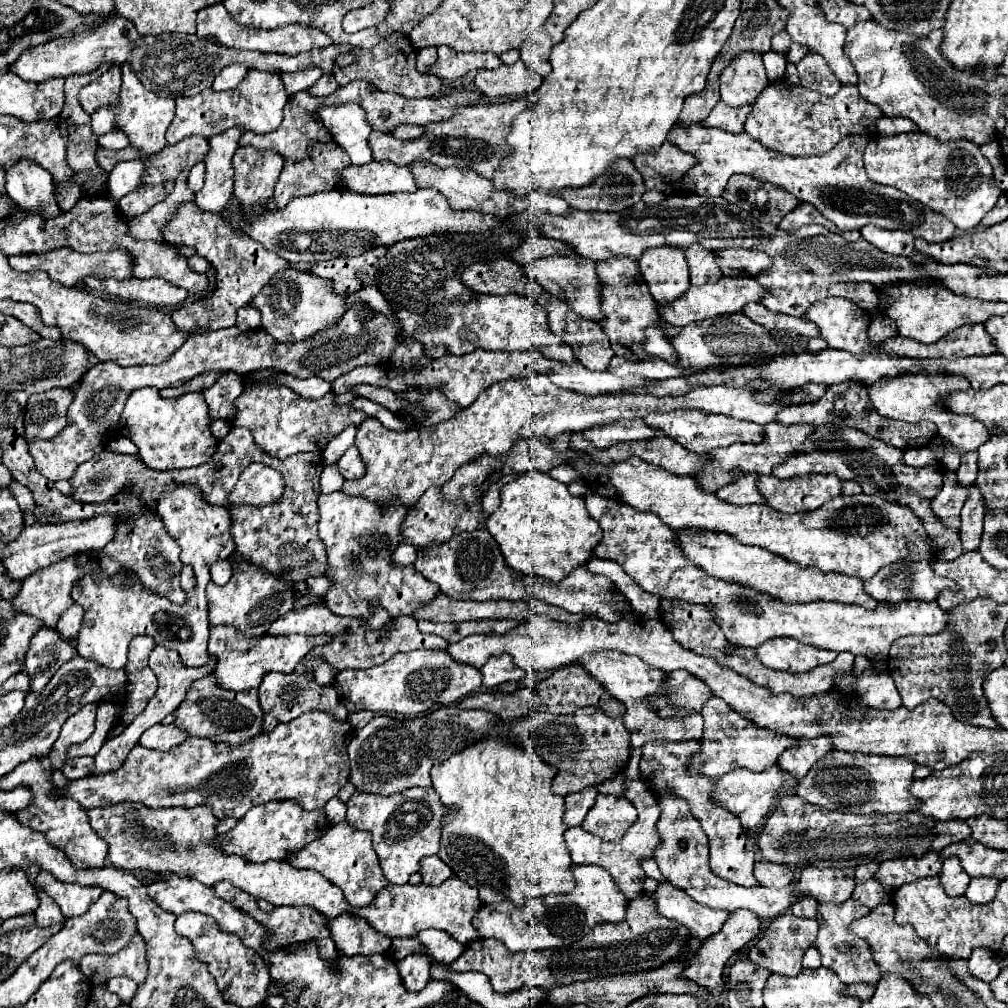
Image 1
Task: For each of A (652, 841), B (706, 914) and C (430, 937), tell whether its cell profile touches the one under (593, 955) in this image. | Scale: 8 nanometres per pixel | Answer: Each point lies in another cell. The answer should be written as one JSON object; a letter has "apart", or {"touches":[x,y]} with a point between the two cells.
{"A":{"touches":[636,898]},"B":{"touches":[668,918]},"C":{"touches":[457,957]}}

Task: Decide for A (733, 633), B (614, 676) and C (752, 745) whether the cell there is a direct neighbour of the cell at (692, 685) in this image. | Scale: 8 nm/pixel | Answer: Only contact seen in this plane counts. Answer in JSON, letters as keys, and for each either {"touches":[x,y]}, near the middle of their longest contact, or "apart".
{"A":"apart","B":{"touches":[675,711]},"C":{"touches":[705,703]}}

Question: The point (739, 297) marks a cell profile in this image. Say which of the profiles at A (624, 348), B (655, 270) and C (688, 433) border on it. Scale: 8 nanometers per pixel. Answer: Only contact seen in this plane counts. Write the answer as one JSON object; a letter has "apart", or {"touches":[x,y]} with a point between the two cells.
{"A":{"touches":[660,314]},"B":{"touches":[675,300]},"C":"apart"}

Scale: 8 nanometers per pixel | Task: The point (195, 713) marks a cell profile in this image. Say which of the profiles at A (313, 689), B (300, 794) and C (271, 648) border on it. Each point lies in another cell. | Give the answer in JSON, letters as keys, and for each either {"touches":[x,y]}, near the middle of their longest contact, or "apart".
{"A":{"touches":[262,709]},"B":{"touches":[225,743]},"C":{"touches":[230,689]}}

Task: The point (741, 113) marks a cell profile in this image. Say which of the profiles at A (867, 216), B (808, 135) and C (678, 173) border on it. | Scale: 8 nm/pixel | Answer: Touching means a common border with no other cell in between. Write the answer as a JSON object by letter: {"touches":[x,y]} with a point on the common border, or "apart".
{"A":{"touches":[721,129]},"B":{"touches":[747,117]},"C":"apart"}

